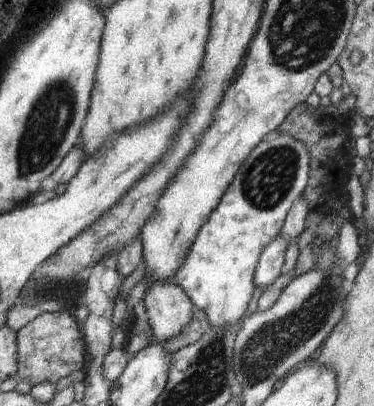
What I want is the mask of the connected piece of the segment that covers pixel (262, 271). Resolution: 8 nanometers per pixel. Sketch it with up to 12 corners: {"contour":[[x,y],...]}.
{"contour":[[279,234],[263,249],[256,296],[281,274],[290,242]]}

